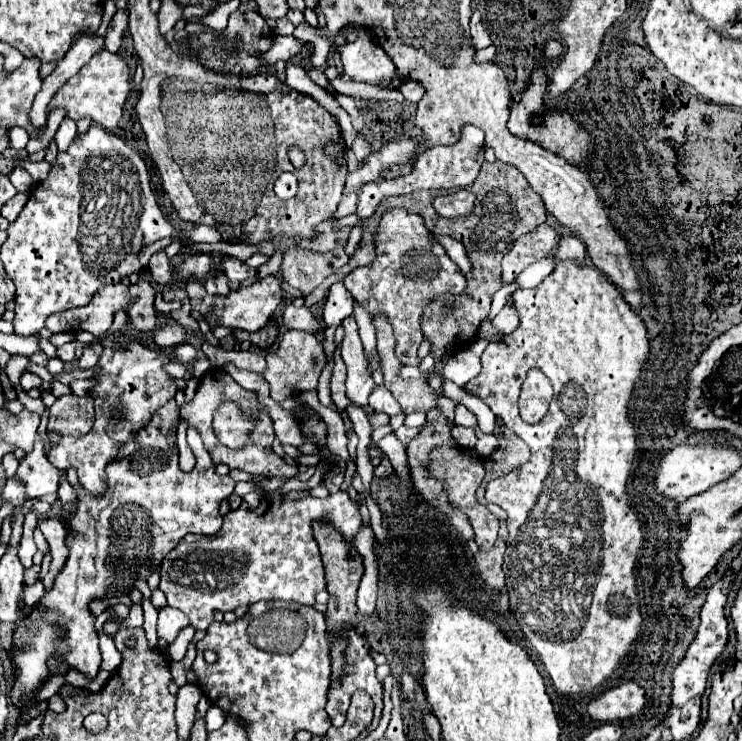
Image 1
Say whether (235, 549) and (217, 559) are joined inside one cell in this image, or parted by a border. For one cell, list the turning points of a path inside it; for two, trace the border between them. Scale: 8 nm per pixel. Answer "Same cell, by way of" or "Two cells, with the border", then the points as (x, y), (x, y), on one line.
Same cell, by way of (225, 553)

